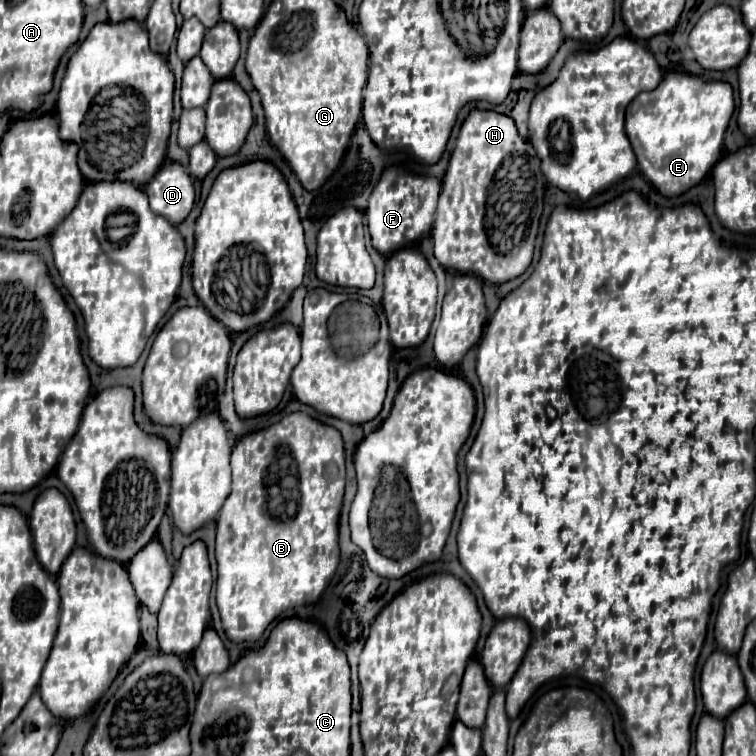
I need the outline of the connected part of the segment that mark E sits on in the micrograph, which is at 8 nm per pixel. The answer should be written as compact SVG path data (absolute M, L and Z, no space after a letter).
M685 70L667 72L655 90L639 92L633 98L633 102L627 106L625 132L637 154L641 172L647 176L647 180L653 182L653 186L663 196L679 196L687 192L691 186L699 184L703 176L715 166L717 158L721 158L723 154L723 136L733 110L735 110L735 102L733 102L731 84L715 82L715 80L707 82L701 76L689 74Z

